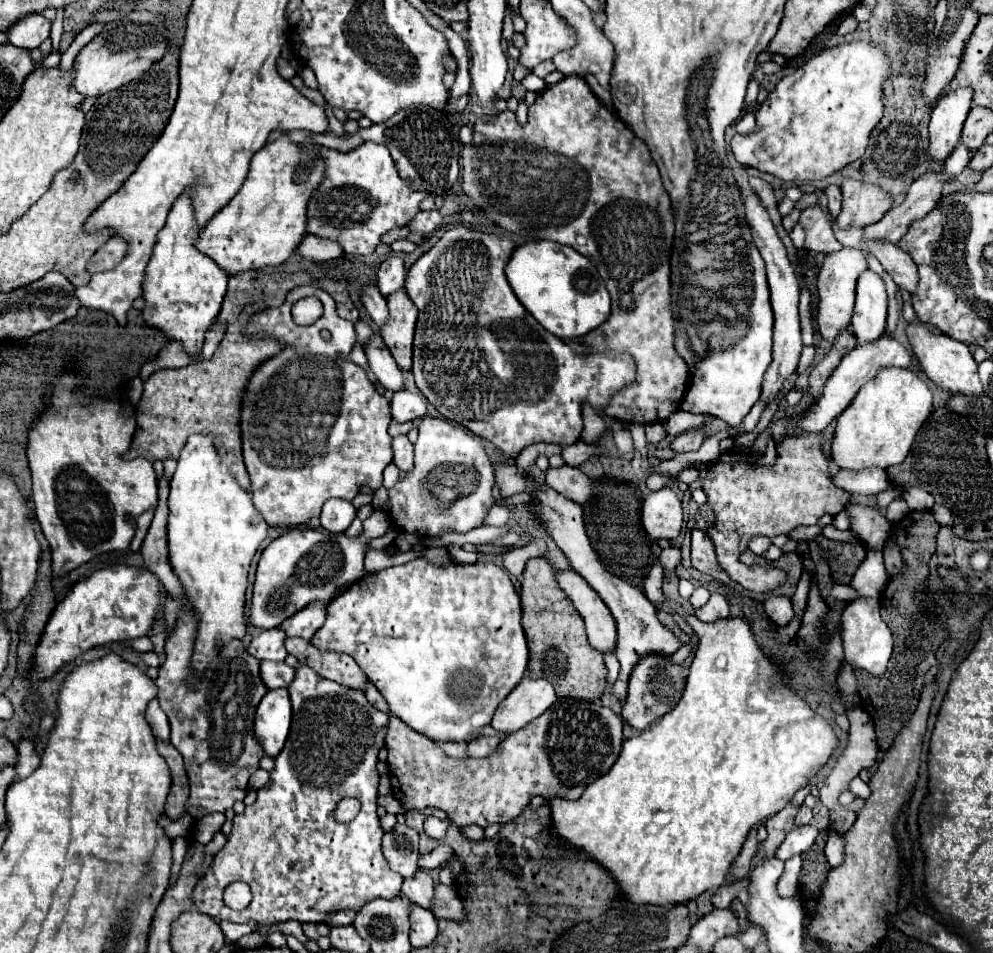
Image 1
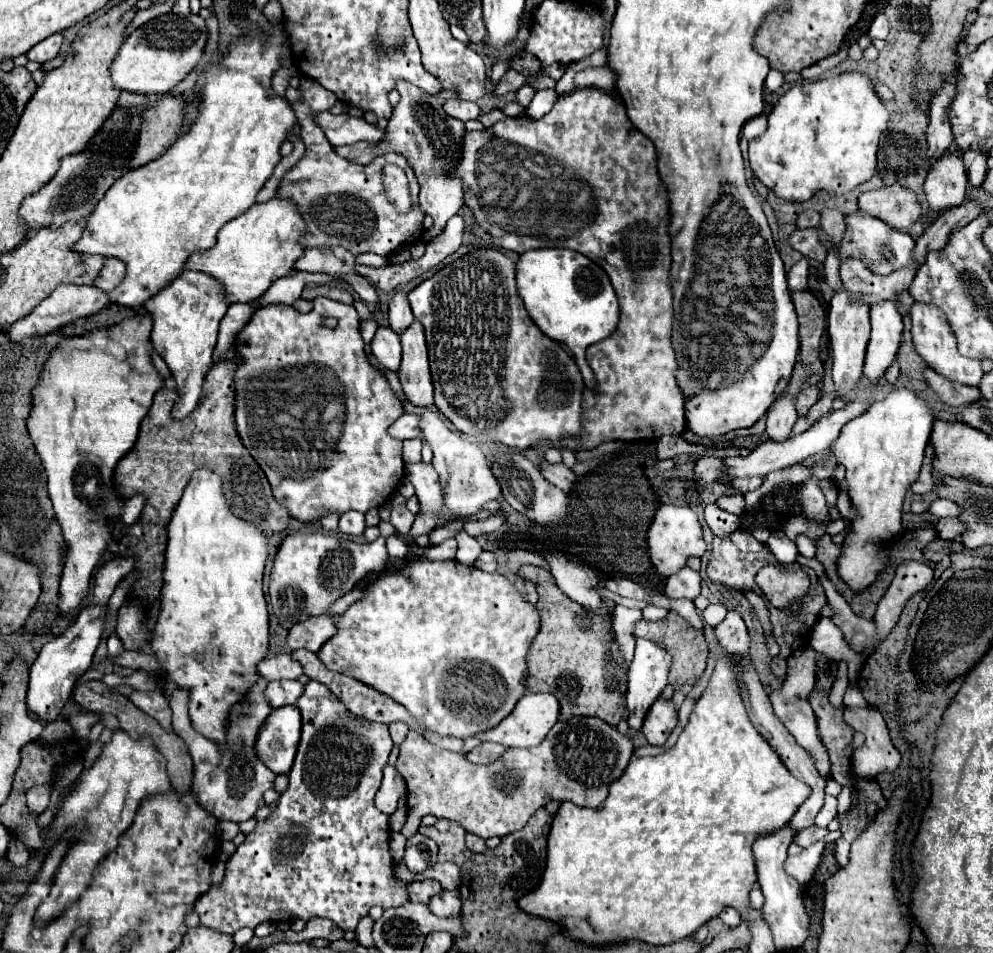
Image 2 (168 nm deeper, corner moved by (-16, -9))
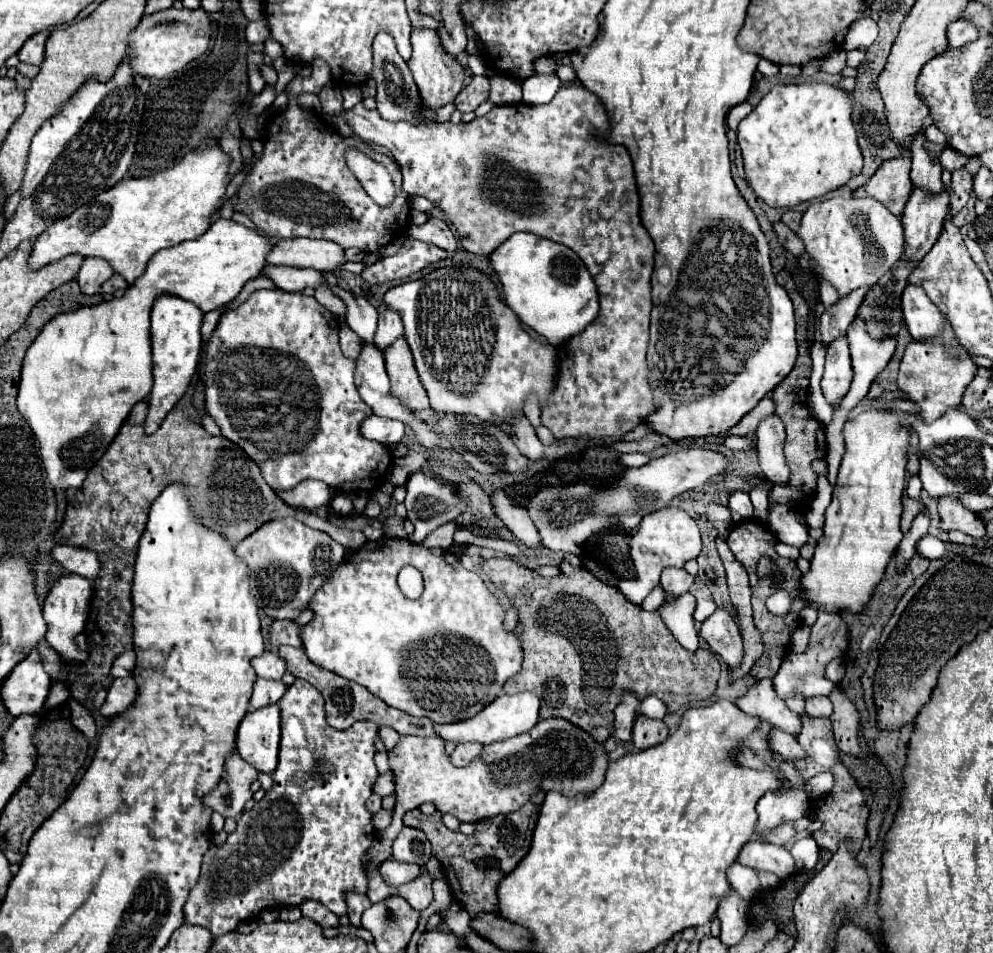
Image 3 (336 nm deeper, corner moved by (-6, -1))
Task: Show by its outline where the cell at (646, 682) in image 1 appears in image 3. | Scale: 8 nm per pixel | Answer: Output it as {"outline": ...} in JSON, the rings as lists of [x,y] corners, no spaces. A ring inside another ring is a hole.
{"outline":[[[638,715],[632,731],[632,743],[636,749],[648,749],[662,743],[668,737],[668,727],[662,719],[648,719]]]}

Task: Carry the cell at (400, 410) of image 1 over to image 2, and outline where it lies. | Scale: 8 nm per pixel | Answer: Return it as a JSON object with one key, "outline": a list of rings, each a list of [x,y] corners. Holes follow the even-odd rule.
{"outline":[[[402,415],[402,417],[398,417],[398,419],[388,427],[388,435],[394,437],[394,439],[400,439],[400,441],[420,437],[420,427],[418,427],[416,415]]]}

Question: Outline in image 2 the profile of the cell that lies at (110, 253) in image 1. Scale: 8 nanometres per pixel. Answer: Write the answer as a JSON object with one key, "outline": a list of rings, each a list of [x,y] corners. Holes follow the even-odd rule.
{"outline":[[[106,259],[104,267],[100,269],[100,273],[94,281],[94,285],[100,287],[102,291],[112,291],[114,287],[118,287],[122,283],[124,273],[126,273],[124,263],[120,263],[118,259]]]}

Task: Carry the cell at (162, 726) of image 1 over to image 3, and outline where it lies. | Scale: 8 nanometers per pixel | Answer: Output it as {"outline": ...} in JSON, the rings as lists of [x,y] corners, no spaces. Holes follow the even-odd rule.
{"outline":[[[132,677],[114,679],[114,683],[108,689],[108,697],[100,707],[100,715],[112,717],[116,713],[124,713],[128,707],[134,705],[136,697],[138,697],[138,685]]]}

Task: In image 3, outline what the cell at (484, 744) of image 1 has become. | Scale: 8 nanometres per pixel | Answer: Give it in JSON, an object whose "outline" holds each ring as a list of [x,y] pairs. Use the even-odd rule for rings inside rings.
{"outline":[[[462,743],[462,745],[456,745],[456,749],[452,751],[452,755],[450,755],[450,759],[452,759],[452,763],[454,765],[458,765],[458,767],[462,767],[462,765],[468,765],[480,751],[482,751],[482,743]]]}

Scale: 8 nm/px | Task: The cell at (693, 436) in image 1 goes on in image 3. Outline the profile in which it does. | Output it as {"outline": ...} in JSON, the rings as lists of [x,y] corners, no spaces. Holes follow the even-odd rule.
{"outline":[[[626,453],[626,455],[622,455],[622,461],[624,461],[626,467],[642,467],[650,461],[650,455],[646,455],[646,453]]]}

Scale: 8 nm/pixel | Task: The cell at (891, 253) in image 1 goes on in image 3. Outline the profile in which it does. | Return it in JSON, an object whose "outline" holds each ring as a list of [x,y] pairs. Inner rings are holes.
{"outline":[[[834,197],[812,203],[802,217],[798,235],[806,245],[806,253],[818,263],[820,273],[836,287],[840,297],[858,287],[876,283],[904,253],[904,229],[900,219],[870,197]]]}

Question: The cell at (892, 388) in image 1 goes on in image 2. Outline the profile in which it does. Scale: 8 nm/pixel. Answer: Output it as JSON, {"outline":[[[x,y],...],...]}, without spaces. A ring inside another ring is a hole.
{"outline":[[[898,387],[884,401],[870,405],[870,409],[866,413],[852,419],[840,431],[840,439],[836,439],[832,443],[834,457],[838,459],[838,463],[842,463],[846,467],[848,495],[850,495],[852,507],[856,509],[856,517],[850,519],[848,535],[842,543],[842,553],[836,561],[836,565],[838,565],[840,579],[856,593],[862,593],[866,587],[870,587],[876,581],[876,577],[884,571],[886,561],[890,557],[890,553],[888,553],[890,541],[898,539],[898,535],[902,533],[904,497],[906,497],[906,491],[910,489],[910,485],[920,475],[924,449],[926,449],[926,445],[930,441],[930,433],[932,433],[934,417],[930,413],[930,409],[932,409],[932,405],[928,401],[920,399],[916,393],[912,393],[908,389]]]}

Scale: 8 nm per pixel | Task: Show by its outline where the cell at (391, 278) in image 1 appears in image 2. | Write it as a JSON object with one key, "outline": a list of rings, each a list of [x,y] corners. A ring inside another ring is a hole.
{"outline":[[[396,291],[390,303],[390,329],[400,335],[400,331],[408,329],[408,323],[414,321],[414,315],[408,307],[408,299],[404,291]]]}

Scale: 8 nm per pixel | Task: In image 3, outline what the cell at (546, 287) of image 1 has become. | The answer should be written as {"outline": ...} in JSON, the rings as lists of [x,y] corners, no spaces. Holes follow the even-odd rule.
{"outline":[[[514,233],[490,255],[490,261],[502,281],[504,301],[524,325],[544,335],[548,343],[556,347],[568,343],[598,317],[596,283],[570,247],[532,233]]]}

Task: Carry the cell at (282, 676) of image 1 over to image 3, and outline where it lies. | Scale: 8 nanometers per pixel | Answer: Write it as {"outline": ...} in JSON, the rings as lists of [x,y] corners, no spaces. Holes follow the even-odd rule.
{"outline":[[[258,677],[256,683],[254,683],[254,693],[252,693],[250,705],[252,705],[254,709],[266,707],[266,705],[270,705],[270,703],[280,701],[284,693],[286,693],[286,685],[284,685],[282,681]]]}

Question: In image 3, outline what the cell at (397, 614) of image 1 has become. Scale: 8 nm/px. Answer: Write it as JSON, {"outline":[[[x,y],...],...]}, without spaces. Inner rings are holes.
{"outline":[[[382,537],[378,541],[368,541],[362,549],[358,549],[348,561],[344,561],[334,575],[330,577],[328,583],[324,583],[314,599],[310,601],[310,609],[314,611],[314,619],[310,623],[306,623],[302,627],[302,641],[304,641],[304,649],[306,655],[312,663],[316,663],[322,669],[334,671],[336,675],[356,681],[362,687],[366,687],[370,693],[374,693],[376,697],[384,699],[390,707],[402,709],[414,717],[428,717],[434,723],[456,723],[456,721],[464,721],[470,719],[474,715],[478,715],[488,703],[492,703],[500,693],[504,683],[516,675],[520,671],[522,665],[522,643],[518,639],[516,631],[506,631],[504,629],[504,617],[506,617],[506,607],[500,603],[500,599],[486,587],[486,583],[480,579],[478,573],[468,571],[462,567],[460,559],[456,555],[452,555],[450,551],[444,549],[426,549],[420,547],[416,543],[410,543],[406,539],[392,539],[392,537]],[[402,565],[412,565],[416,567],[422,577],[424,577],[424,593],[418,599],[408,599],[402,593],[398,593],[398,585],[396,585],[396,575],[400,571]]]}

